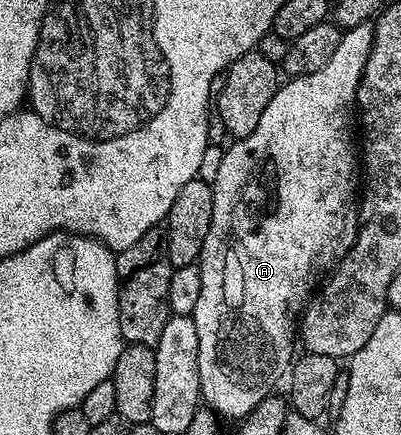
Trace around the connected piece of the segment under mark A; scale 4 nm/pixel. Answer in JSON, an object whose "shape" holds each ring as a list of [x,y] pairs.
{"shape":[[[371,23],[359,24],[353,28],[347,29],[341,35],[338,42],[338,50],[334,50],[334,58],[330,58],[330,62],[326,62],[326,66],[322,66],[322,70],[314,70],[314,74],[302,74],[301,76],[293,76],[285,79],[280,87],[276,89],[274,98],[270,98],[270,106],[266,106],[266,111],[262,114],[262,119],[258,122],[258,126],[254,126],[254,130],[249,136],[239,137],[235,142],[229,143],[224,148],[224,157],[222,158],[222,166],[218,166],[218,178],[214,178],[210,183],[212,193],[214,194],[214,214],[210,222],[210,230],[206,234],[206,242],[202,246],[202,254],[198,261],[200,273],[202,274],[202,298],[198,298],[198,306],[194,306],[192,311],[192,321],[194,326],[198,326],[198,374],[200,375],[200,395],[203,403],[211,408],[216,413],[217,417],[225,418],[224,416],[236,416],[235,418],[243,418],[250,414],[250,410],[254,410],[254,406],[258,406],[258,402],[262,402],[267,396],[273,395],[276,383],[280,379],[285,379],[286,373],[289,371],[290,365],[294,360],[294,351],[292,352],[292,340],[294,344],[294,329],[298,324],[298,317],[303,313],[310,297],[313,295],[314,289],[317,287],[318,279],[316,276],[323,277],[325,274],[331,273],[332,269],[340,263],[340,259],[352,249],[352,244],[356,241],[356,230],[358,227],[358,177],[361,175],[362,160],[358,155],[358,144],[352,141],[352,128],[354,124],[354,113],[357,111],[356,95],[358,94],[358,86],[360,79],[364,77],[364,67],[372,53],[372,43],[374,42],[374,27]]]}

